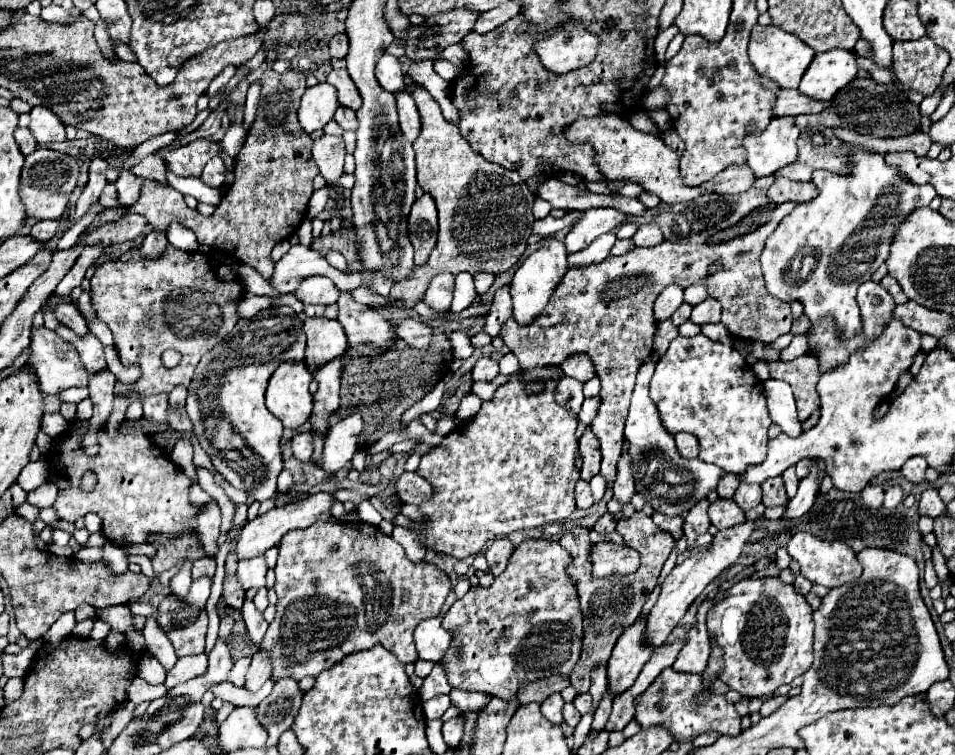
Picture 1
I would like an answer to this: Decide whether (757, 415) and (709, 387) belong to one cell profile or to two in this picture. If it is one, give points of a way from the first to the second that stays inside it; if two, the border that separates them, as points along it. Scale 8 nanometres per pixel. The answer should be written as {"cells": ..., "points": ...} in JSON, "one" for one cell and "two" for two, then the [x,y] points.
{"cells":"one","points":[[728,397]]}

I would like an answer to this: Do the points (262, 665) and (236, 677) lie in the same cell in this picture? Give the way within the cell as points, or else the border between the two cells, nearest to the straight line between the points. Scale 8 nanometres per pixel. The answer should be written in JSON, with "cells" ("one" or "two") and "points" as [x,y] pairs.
{"cells":"two","points":[[244,687],[246,683],[246,676],[249,667],[252,663],[252,656]]}

